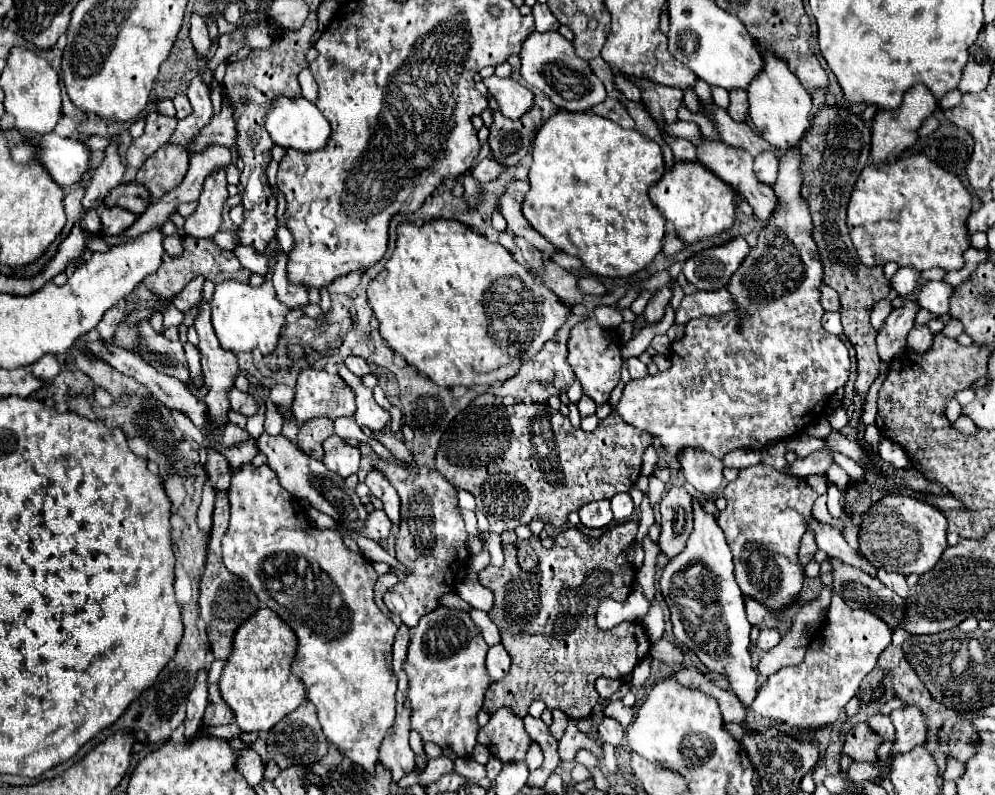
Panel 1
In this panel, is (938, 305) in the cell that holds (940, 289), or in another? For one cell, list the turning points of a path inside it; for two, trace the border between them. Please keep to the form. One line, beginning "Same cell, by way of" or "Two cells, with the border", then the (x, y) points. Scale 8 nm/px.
Same cell, by way of (934, 298)

